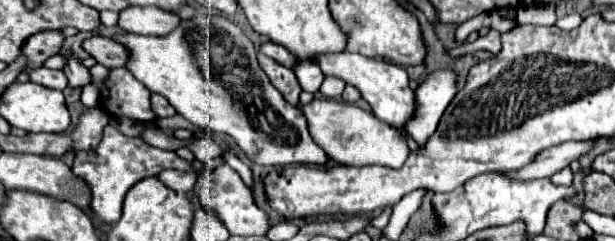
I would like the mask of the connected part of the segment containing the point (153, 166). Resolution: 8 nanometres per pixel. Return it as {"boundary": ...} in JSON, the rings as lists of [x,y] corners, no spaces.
{"boundary":[[[107,125],[103,131],[101,143],[95,149],[75,151],[75,161],[73,161],[71,169],[77,177],[83,177],[87,181],[87,185],[91,187],[91,193],[93,193],[91,209],[99,215],[99,219],[105,223],[115,223],[121,217],[121,205],[123,205],[125,193],[137,181],[151,177],[151,175],[159,175],[165,169],[191,171],[191,165],[189,165],[189,161],[177,157],[173,151],[153,147],[139,137],[125,137],[115,127]]]}

